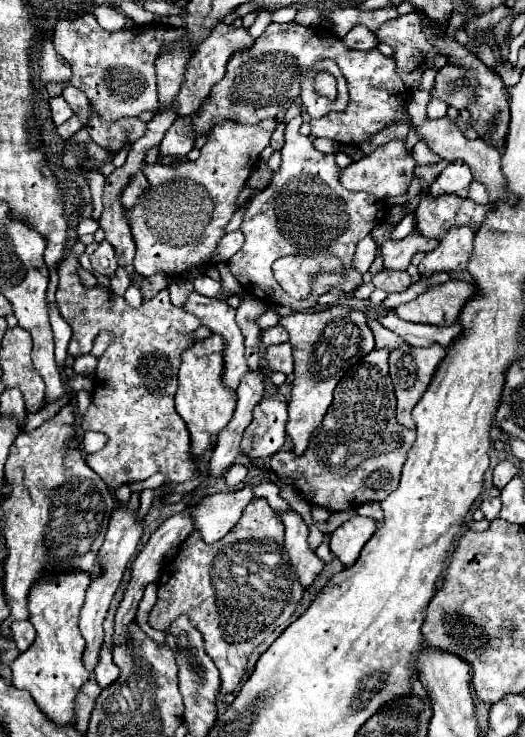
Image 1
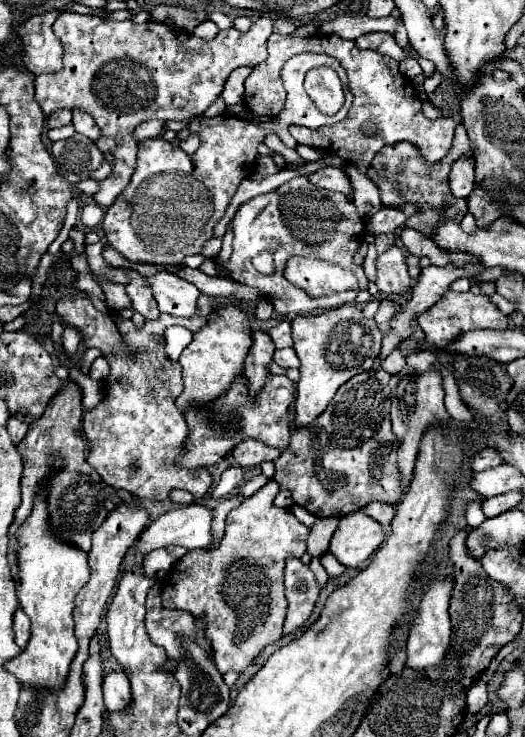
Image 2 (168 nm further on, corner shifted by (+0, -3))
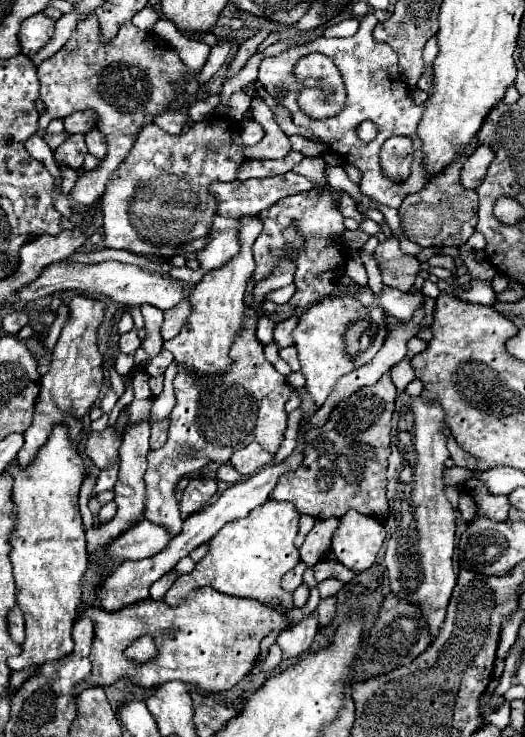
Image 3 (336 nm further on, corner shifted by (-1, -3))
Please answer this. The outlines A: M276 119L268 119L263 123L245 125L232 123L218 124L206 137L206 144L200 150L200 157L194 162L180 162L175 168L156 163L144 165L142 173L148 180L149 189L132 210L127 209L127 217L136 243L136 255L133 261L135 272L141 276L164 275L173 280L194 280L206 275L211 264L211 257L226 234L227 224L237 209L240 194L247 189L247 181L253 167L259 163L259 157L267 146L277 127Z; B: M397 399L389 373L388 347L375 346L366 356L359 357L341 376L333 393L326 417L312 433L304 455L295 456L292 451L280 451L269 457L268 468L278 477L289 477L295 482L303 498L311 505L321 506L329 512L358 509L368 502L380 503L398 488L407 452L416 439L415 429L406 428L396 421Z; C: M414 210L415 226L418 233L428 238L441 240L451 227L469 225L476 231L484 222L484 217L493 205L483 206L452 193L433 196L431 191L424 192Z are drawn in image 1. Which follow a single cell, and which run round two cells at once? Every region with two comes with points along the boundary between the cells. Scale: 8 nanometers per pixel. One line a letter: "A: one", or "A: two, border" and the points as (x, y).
A: one
B: one
C: one

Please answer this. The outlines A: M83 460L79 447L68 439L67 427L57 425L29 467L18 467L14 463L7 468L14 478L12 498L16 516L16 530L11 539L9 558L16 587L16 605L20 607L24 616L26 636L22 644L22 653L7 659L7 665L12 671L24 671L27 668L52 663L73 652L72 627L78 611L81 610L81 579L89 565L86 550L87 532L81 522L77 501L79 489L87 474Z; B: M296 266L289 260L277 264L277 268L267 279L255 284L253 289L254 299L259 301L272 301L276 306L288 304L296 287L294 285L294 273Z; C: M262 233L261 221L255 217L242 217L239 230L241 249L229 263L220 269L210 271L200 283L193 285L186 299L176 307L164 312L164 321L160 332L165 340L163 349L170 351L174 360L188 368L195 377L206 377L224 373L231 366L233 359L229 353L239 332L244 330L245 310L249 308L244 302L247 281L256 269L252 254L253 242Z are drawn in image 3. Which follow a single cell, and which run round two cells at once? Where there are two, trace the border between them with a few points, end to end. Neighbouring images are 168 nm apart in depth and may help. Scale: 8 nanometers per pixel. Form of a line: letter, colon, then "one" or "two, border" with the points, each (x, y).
A: one
B: two, border (293, 284), (286, 284), (269, 291), (263, 297), (264, 299)
C: two, border (187, 297), (191, 310), (185, 320), (185, 324), (176, 334), (165, 339)

